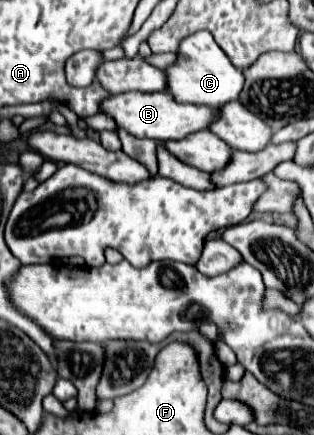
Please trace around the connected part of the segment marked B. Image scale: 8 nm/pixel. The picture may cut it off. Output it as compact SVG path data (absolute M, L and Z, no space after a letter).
M125 92L125 94L111 94L101 102L101 112L115 120L117 128L127 130L137 138L151 138L157 142L165 140L179 140L191 132L205 130L213 122L217 110L209 106L195 106L195 104L179 104L165 92Z

